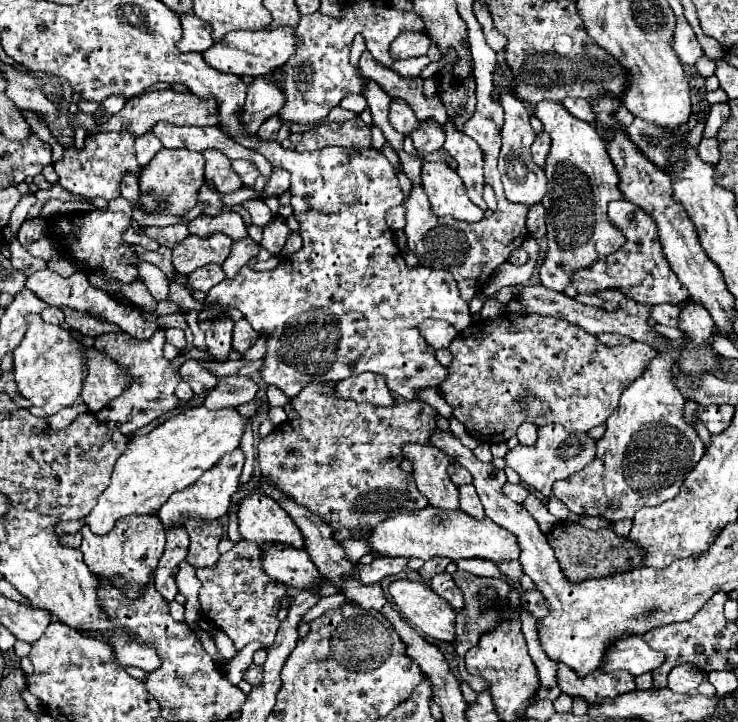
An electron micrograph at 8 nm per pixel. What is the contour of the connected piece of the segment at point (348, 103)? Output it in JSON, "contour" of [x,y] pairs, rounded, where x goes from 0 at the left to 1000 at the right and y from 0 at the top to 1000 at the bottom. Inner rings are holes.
{"contour":[[[470,132],[462,143],[459,143],[465,151],[473,151],[478,157],[489,157],[495,148],[497,148],[497,140],[492,132]]]}

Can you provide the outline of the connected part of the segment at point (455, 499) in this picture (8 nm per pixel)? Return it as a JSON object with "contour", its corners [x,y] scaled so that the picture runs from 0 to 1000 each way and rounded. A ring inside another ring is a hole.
{"contour":[[[549,614],[543,619],[546,636],[560,641],[560,663],[565,677],[581,691],[581,699],[595,705],[622,702],[622,677],[611,669],[606,647],[608,633],[587,616]]]}

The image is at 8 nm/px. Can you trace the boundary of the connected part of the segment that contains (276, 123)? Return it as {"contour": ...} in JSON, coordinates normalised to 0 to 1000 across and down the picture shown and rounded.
{"contour":[[[370,159],[370,162],[364,162],[364,165],[356,168],[356,173],[354,173],[354,179],[348,184],[351,184],[351,190],[373,193],[378,179],[381,179],[381,165],[378,165],[378,159]]]}

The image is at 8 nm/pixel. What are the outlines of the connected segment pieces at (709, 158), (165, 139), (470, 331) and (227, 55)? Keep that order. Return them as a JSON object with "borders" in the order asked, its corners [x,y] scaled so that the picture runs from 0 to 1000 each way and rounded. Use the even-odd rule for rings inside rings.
{"borders":[[[[950,193],[947,204],[947,217],[963,229],[969,229],[974,223],[974,206],[972,206],[972,195],[969,193]]],[[[218,168],[210,173],[207,184],[215,190],[221,204],[226,204],[226,206],[245,206],[245,204],[256,206],[256,209],[297,206],[310,220],[343,223],[359,245],[367,242],[367,226],[356,215],[313,195],[297,173],[291,173],[291,176],[237,176],[237,173]]],[[[684,434],[682,439],[636,450],[611,472],[608,486],[614,500],[606,508],[606,525],[595,530],[595,542],[614,564],[614,575],[646,611],[654,614],[687,611],[711,583],[725,589],[757,586],[771,600],[798,597],[817,589],[836,566],[844,539],[871,517],[877,500],[890,489],[882,478],[863,472],[850,481],[822,481],[806,464],[766,442],[709,434]]],[[[375,37],[375,40],[354,40],[354,43],[324,43],[308,46],[297,60],[291,60],[280,73],[275,73],[278,84],[302,101],[316,104],[359,104],[386,90],[392,79],[402,68],[402,40],[400,37]]]]}

